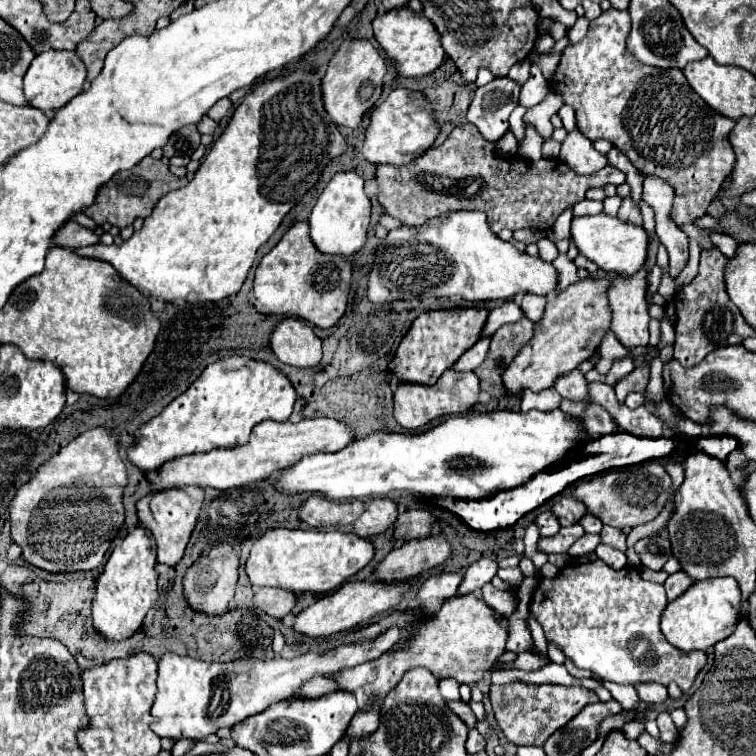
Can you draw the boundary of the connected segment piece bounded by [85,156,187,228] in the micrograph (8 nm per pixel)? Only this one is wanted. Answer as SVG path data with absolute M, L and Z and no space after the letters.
M147 156L133 170L115 174L115 178L111 178L111 182L107 182L107 186L103 186L103 190L99 190L99 198L95 200L95 206L91 206L85 214L91 216L97 224L111 222L117 228L125 228L125 226L131 226L135 222L135 218L147 218L153 212L159 198L163 198L167 192L177 190L185 184L187 184L187 178L177 178L169 170L167 164Z

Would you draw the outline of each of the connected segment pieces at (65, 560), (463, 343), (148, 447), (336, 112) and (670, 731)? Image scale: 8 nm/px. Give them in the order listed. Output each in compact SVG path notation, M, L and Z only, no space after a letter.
M91 428L71 440L59 454L49 458L39 470L25 482L15 498L9 504L9 522L11 522L11 540L21 546L23 558L27 564L41 568L51 574L63 572L81 572L97 568L105 554L109 552L115 536L119 534L125 514L123 514L123 490L127 484L125 464L119 456L117 436L107 428Z
M455 308L455 310L435 310L417 316L403 336L393 360L389 362L389 374L399 382L411 384L435 384L439 376L449 370L459 356L479 340L479 334L487 322L487 310L479 308Z
M237 358L235 362L237 364L231 368L225 368L223 360L219 360L219 364L209 364L159 416L145 422L139 432L135 432L135 444L127 448L129 462L145 474L155 472L165 462L185 454L243 446L253 426L263 420L285 422L297 400L289 378L265 362L249 358Z
M345 40L341 48L335 52L335 56L331 58L321 84L325 110L331 114L333 122L353 130L359 128L365 112L371 110L381 98L383 76L385 76L385 62L367 40Z
M661 712L657 716L657 726L659 732L661 732L661 740L663 742L675 742L675 738L678 737L678 730L669 712Z

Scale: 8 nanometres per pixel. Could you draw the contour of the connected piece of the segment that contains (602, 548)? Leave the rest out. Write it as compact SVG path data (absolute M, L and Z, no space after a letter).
M599 544L597 550L595 550L595 554L597 554L603 562L607 562L607 566L611 566L611 568L615 568L615 570L621 570L621 568L627 564L625 554L623 554L621 550L615 550L615 548L607 546L607 544Z

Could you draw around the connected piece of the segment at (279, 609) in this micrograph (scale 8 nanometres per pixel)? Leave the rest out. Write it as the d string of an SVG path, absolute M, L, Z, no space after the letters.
M259 588L255 590L253 604L265 614L279 620L285 614L289 614L291 608L295 606L295 594L291 594L289 590L279 590L279 588Z

